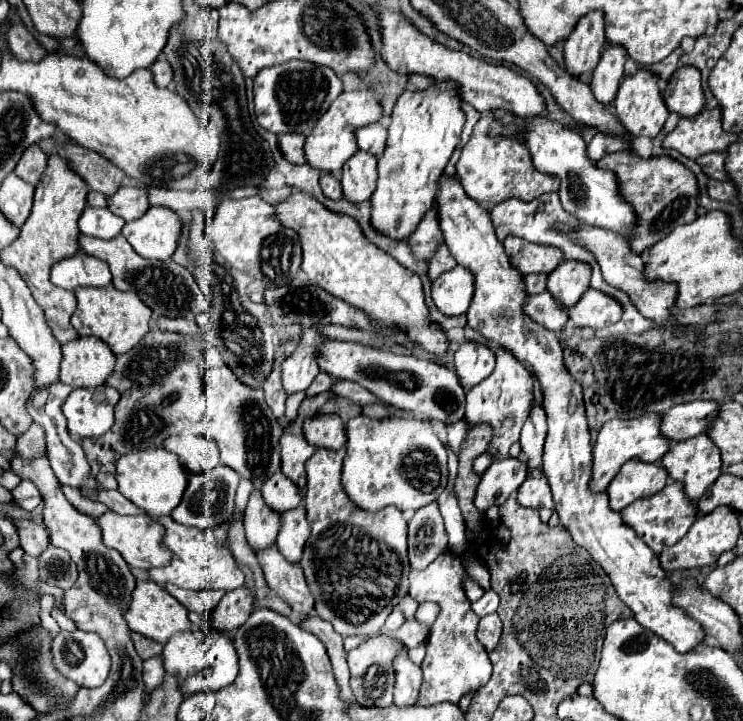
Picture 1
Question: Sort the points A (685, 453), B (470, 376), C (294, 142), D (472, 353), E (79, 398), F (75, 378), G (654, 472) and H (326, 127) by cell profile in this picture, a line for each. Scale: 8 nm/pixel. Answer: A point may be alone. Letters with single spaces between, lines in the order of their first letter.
A
B D
C
E
F
G
H

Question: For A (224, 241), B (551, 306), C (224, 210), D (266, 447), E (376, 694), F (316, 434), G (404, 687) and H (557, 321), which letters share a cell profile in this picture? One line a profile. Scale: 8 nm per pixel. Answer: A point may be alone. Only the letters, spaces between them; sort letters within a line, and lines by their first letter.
A C
B H
D
E
F
G

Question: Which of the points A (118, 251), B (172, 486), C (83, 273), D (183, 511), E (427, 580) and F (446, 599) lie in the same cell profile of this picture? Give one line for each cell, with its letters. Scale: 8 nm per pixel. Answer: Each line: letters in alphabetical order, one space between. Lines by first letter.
A
B
C
D
E F

